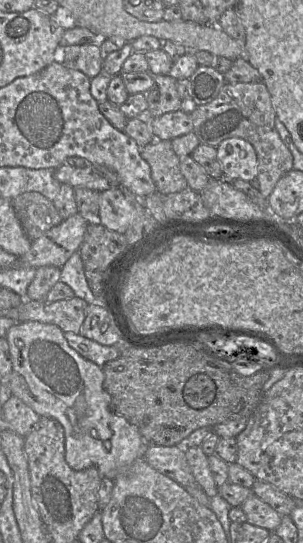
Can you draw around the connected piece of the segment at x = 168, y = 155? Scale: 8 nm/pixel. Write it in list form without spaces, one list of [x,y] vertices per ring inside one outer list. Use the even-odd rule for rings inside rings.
[[[154,140],[141,148],[141,156],[151,169],[156,192],[167,196],[187,189],[187,182],[181,173],[180,158],[174,152],[171,141]]]

